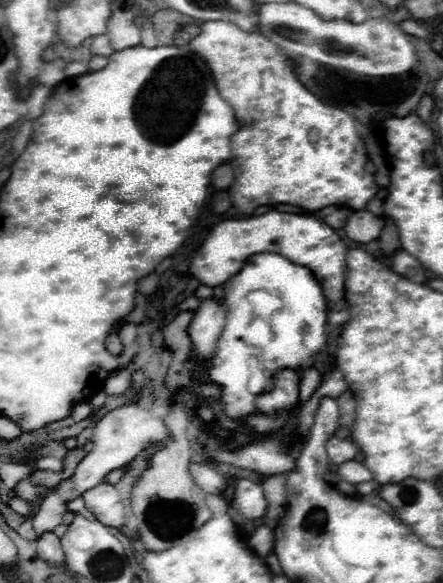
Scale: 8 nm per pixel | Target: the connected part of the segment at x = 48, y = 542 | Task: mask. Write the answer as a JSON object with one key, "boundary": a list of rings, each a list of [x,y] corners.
{"boundary":[[[48,531],[48,533],[42,533],[36,541],[36,549],[38,549],[38,555],[48,563],[48,565],[54,565],[54,567],[60,567],[64,565],[64,553],[62,553],[62,547],[60,547],[60,539],[56,537],[56,533]]]}

